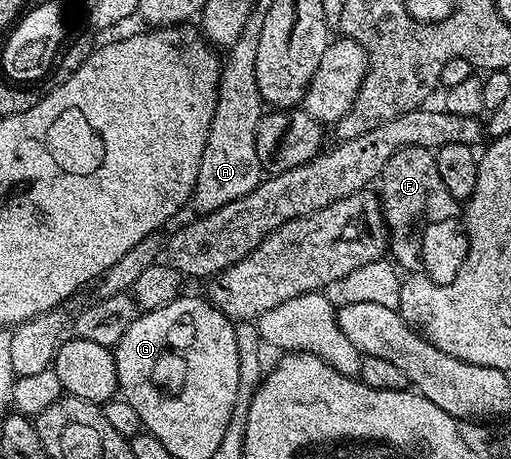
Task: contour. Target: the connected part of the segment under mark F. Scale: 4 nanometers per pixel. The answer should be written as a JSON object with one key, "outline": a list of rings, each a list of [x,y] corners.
{"outline":[[[433,149],[398,150],[398,154],[386,162],[379,188],[380,196],[384,199],[384,220],[388,223],[386,236],[390,241],[391,259],[405,273],[423,274],[430,276],[436,284],[449,284],[454,268],[443,264],[440,259],[444,251],[452,252],[456,248],[456,224],[452,219],[455,216],[457,219],[458,201],[450,194],[450,190],[446,190],[442,174],[438,174],[438,162]]]}

